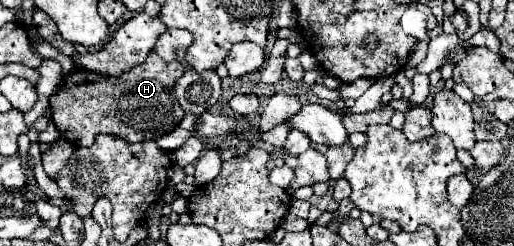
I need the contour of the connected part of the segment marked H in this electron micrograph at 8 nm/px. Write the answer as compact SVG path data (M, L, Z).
M155 52L149 54L149 60L141 64L141 68L133 68L133 72L125 72L125 76L119 78L77 68L51 96L53 124L61 138L77 146L91 146L93 138L101 132L113 132L131 144L169 134L185 116L173 96L173 84L183 72L181 62L165 62Z

